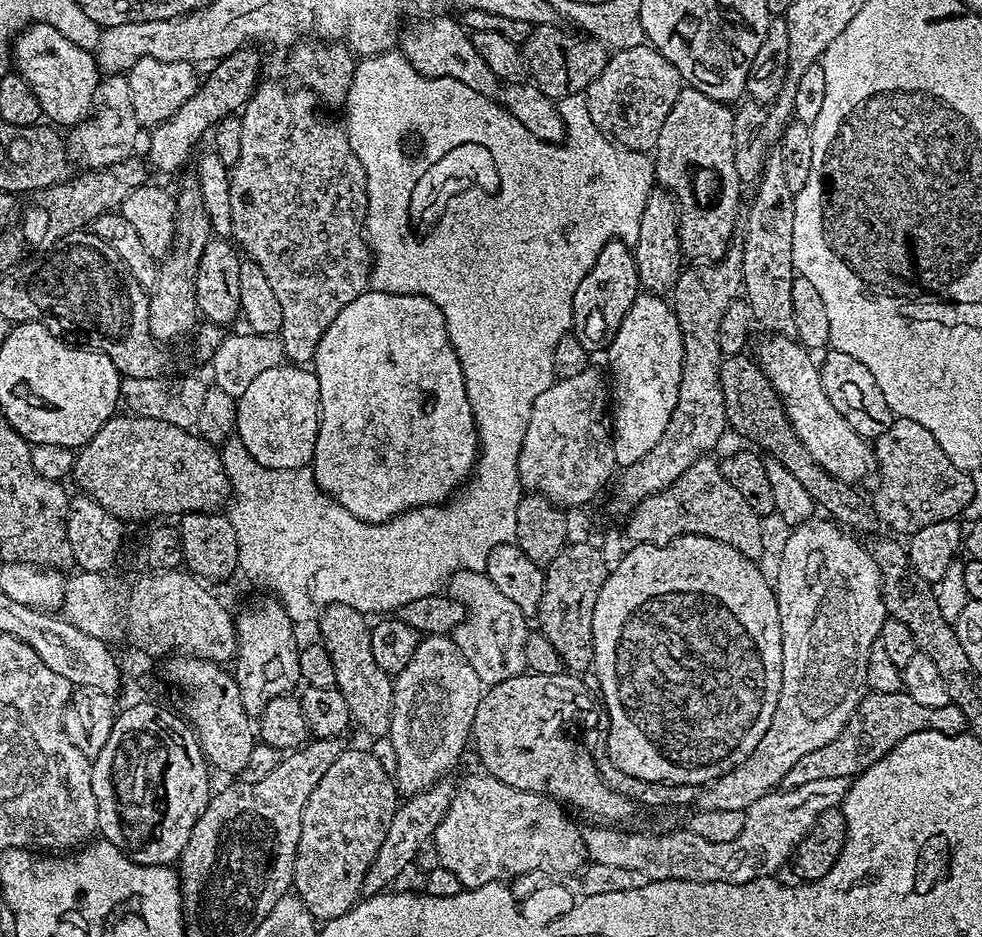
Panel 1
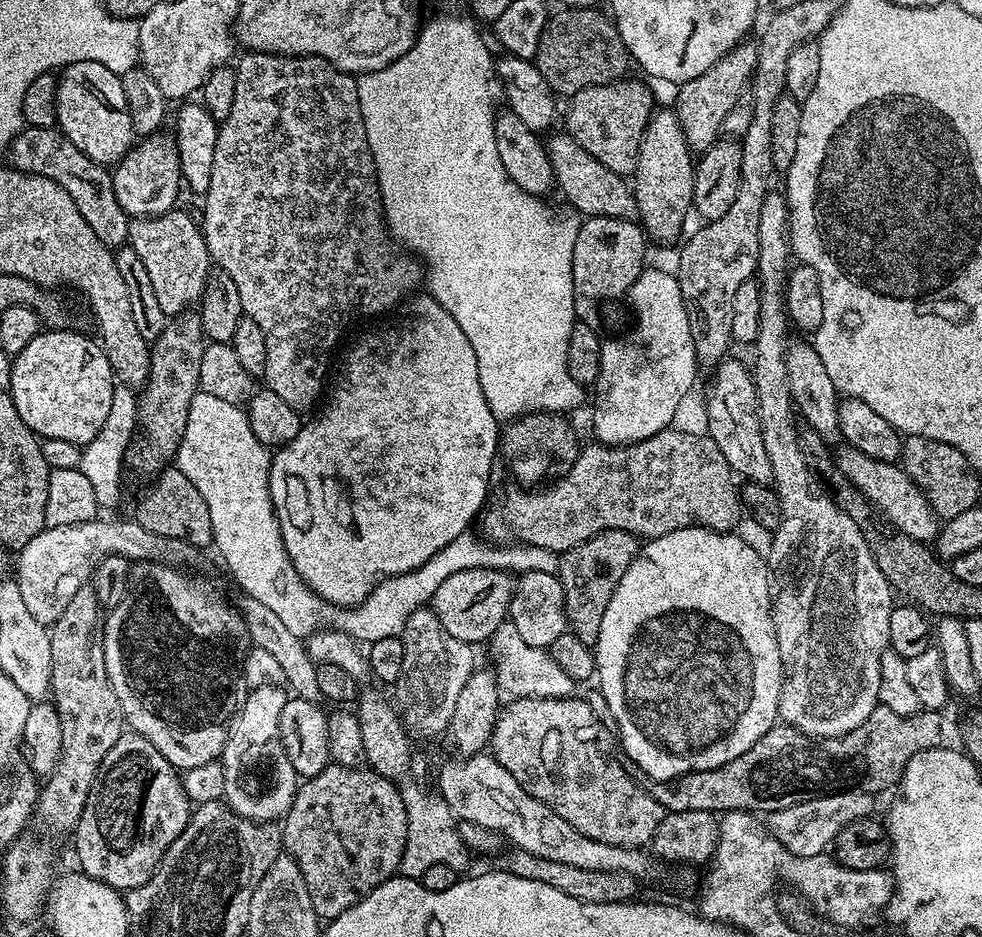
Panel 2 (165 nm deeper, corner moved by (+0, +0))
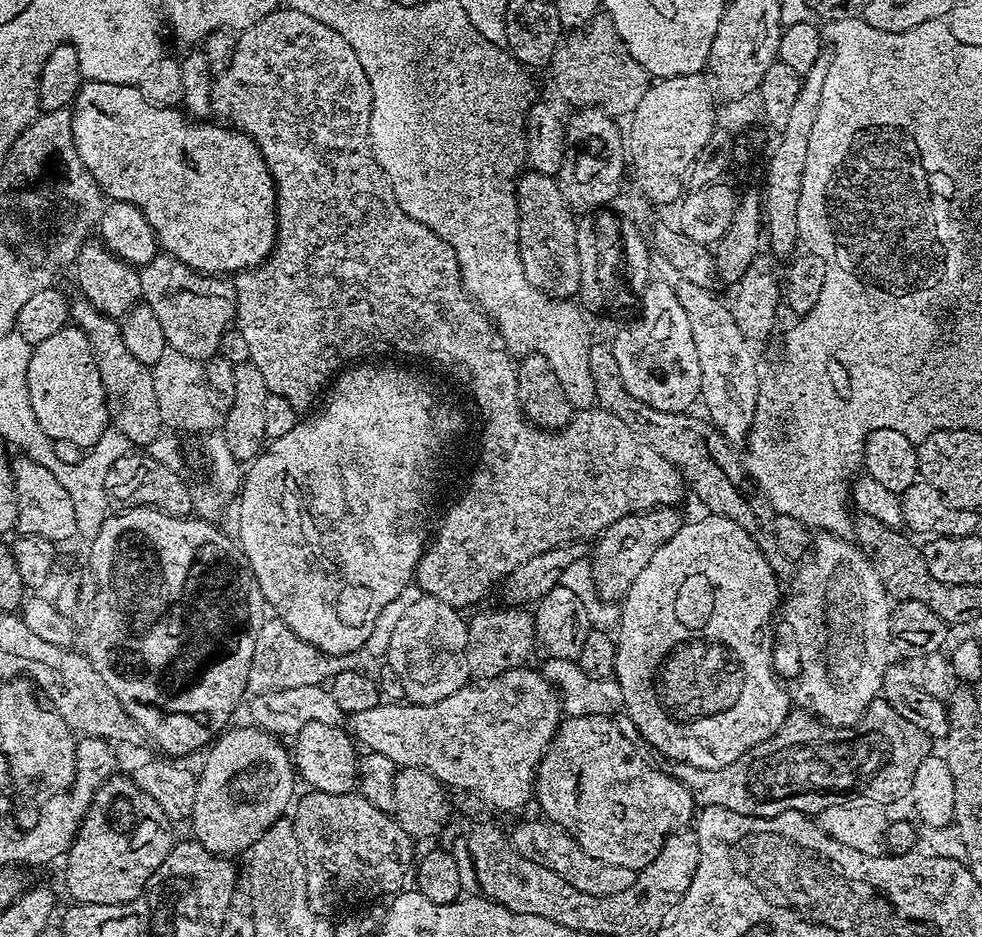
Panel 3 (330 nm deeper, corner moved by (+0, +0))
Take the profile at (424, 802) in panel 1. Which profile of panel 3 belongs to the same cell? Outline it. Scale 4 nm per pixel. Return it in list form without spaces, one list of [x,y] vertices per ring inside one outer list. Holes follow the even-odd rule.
[[[488,608],[468,620],[468,671],[473,677],[500,676],[511,668],[519,668],[537,647],[536,618],[524,608]]]

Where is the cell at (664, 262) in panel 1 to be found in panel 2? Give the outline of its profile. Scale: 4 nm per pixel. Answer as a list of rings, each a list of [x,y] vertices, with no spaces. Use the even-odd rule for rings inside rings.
[[[653,111],[642,134],[634,173],[634,195],[640,211],[639,223],[644,223],[644,228],[654,243],[672,244],[676,239],[681,239],[680,231],[684,228],[684,219],[688,212],[690,216],[694,208],[692,195],[695,181],[694,153],[686,142],[686,134],[682,134],[682,126],[675,111]]]

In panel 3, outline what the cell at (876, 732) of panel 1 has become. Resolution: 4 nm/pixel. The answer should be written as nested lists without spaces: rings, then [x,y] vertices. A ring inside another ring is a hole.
[[[877,698],[872,701],[872,704],[855,724],[847,726],[833,726],[824,723],[823,720],[812,715],[807,710],[789,711],[788,717],[782,722],[782,726],[770,738],[766,738],[766,742],[758,742],[758,746],[754,746],[750,750],[746,750],[746,754],[742,754],[742,758],[737,758],[736,761],[730,762],[726,766],[701,766],[699,764],[690,764],[687,762],[677,763],[677,768],[674,768],[676,779],[682,781],[690,790],[693,801],[697,805],[709,808],[710,806],[722,806],[726,810],[734,810],[740,814],[747,816],[777,816],[780,812],[802,812],[807,813],[808,808],[819,810],[836,803],[838,798],[847,798],[850,796],[865,796],[871,800],[881,802],[889,802],[888,800],[900,800],[909,795],[912,791],[912,779],[918,770],[918,766],[930,755],[930,738],[922,730],[918,730],[918,726],[914,726],[914,722],[904,718],[902,714],[898,714],[898,710],[894,710],[894,706],[890,706],[882,698]]]

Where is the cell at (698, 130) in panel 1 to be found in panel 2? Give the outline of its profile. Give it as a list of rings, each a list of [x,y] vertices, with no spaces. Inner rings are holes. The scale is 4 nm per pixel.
[[[748,43],[737,44],[725,56],[718,58],[718,62],[714,62],[714,66],[706,70],[706,74],[698,74],[698,78],[688,80],[675,89],[674,111],[682,126],[682,134],[686,134],[686,142],[693,153],[703,154],[721,139],[726,114],[730,114],[730,110],[734,110],[734,106],[741,103],[743,96],[740,95],[749,91],[752,75],[756,73],[758,54],[756,44]]]

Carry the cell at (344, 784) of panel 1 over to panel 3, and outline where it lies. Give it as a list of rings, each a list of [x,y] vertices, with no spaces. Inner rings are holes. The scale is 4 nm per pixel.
[[[315,790],[305,793],[304,797],[301,795],[295,801],[290,819],[298,834],[306,866],[306,890],[310,910],[316,913],[317,917],[335,917],[345,910],[352,910],[384,898],[380,896],[391,897],[405,887],[404,879],[407,876],[409,879],[414,868],[414,840],[406,830],[402,830],[395,815],[378,810],[374,802],[370,802],[356,790],[346,794],[326,794]]]

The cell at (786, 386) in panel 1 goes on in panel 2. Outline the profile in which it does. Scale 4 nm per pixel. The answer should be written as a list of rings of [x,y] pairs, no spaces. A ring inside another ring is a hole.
[[[844,446],[841,449],[841,452],[835,453],[838,470],[846,474],[848,481],[868,499],[868,503],[891,527],[921,542],[935,541],[940,533],[941,521],[932,511],[923,490],[906,475],[899,463],[878,462],[876,458],[866,458],[866,454],[862,454],[862,450],[857,448]]]

